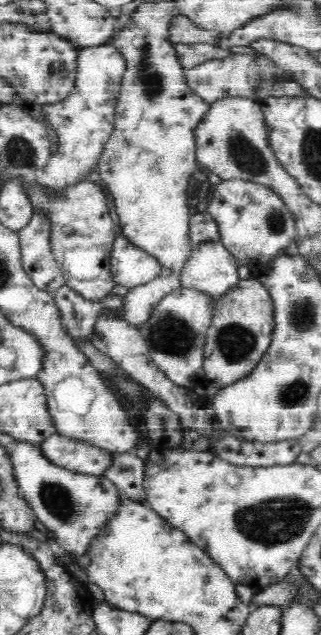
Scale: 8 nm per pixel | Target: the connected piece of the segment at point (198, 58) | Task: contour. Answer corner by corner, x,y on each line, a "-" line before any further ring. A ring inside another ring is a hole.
195,42
193,44
171,44
175,49
175,56
179,59
181,67
185,70
191,69
212,60
221,60
229,56
229,50
222,49
220,46
213,46
205,42

